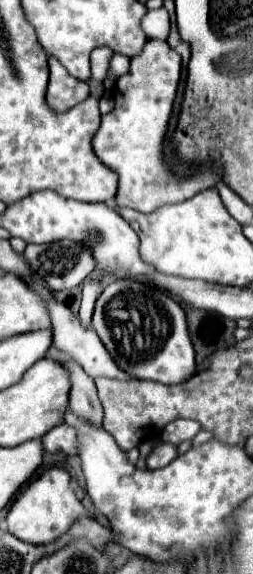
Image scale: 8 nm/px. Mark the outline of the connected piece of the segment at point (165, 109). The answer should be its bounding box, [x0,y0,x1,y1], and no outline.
[93,40,219,214]

